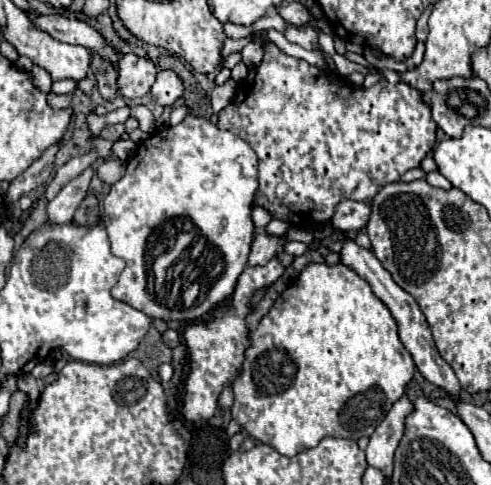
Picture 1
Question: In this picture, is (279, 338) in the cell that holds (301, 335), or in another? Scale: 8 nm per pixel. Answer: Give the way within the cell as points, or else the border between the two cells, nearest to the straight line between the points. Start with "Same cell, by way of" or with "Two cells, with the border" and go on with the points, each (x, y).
Same cell, by way of (290, 342)

